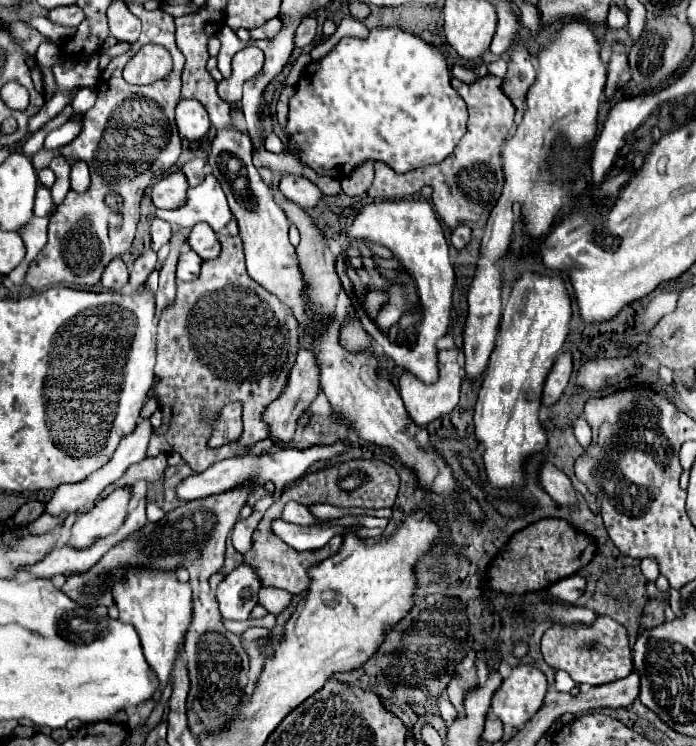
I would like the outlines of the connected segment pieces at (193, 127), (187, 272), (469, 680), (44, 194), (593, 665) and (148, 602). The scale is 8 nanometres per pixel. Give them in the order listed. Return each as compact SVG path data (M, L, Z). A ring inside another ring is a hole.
M180 100L176 106L176 124L186 140L200 140L210 130L206 108L198 100Z
M192 250L182 252L180 258L178 258L176 278L178 278L178 280L184 280L184 282L196 280L196 276L198 276L198 272L200 272L200 264L202 264L202 258L196 256L196 252L192 252Z
M470 650L462 662L456 666L456 672L448 684L448 698L450 702L454 704L454 708L458 712L462 712L462 698L464 698L464 692L472 686L478 684L476 680L476 666L474 666L474 658L476 658L476 650Z
M38 186L36 190L36 202L34 202L34 214L36 216L50 216L52 214L52 196L50 196L50 188L48 186Z
M598 615L592 626L550 626L542 636L542 656L552 668L566 670L574 682L600 686L616 678L624 678L634 670L632 652L628 644L628 632L625 627L609 616Z
M126 570L124 574L122 572L114 572L114 586L112 586L112 592L116 594L116 606L120 610L120 622L124 624L132 624L140 636L140 642L142 642L142 648L144 648L144 656L146 656L146 662L150 664L150 668L156 672L160 684L156 688L156 692L152 694L152 698L148 702L156 704L168 684L168 678L174 670L174 664L176 664L176 658L178 654L182 652L182 646L184 646L184 640L186 640L186 634L188 634L188 628L192 624L192 612L194 612L194 604L192 604L192 592L190 592L190 586L188 584L180 584L174 576L174 572L148 572L148 570Z

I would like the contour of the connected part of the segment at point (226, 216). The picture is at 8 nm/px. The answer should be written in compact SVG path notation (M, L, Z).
M208 174L204 182L196 188L188 188L188 200L174 210L156 210L158 218L164 218L170 224L194 226L196 222L206 222L214 232L220 232L234 218L226 196L220 188L220 182Z

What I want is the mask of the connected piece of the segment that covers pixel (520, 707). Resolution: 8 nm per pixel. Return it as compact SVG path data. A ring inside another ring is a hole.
M528 664L516 666L492 698L492 712L514 728L524 726L544 704L546 676Z

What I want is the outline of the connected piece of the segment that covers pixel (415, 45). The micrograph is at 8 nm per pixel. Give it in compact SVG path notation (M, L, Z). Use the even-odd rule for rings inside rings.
M386 28L386 30L370 30L370 36L368 38L344 38L340 40L328 54L326 58L318 60L318 62L312 62L304 72L302 72L302 78L298 82L298 92L294 94L294 98L290 100L290 112L288 112L288 126L286 126L286 136L288 136L288 150L296 156L300 156L300 160L304 160L304 164L308 164L310 168L314 168L316 172L320 172L322 176L332 176L332 178L344 178L348 176L360 162L364 160L382 160L386 162L390 168L394 168L396 172L404 174L404 172L410 172L414 168L422 168L422 166L428 166L428 164L438 164L442 162L446 156L452 154L452 150L458 146L460 138L464 136L466 132L466 120L468 120L468 114L466 114L466 104L464 100L456 94L456 90L450 86L450 70L448 70L448 64L446 64L446 58L444 54L426 44L424 40L408 34L408 32L402 32L398 28Z

